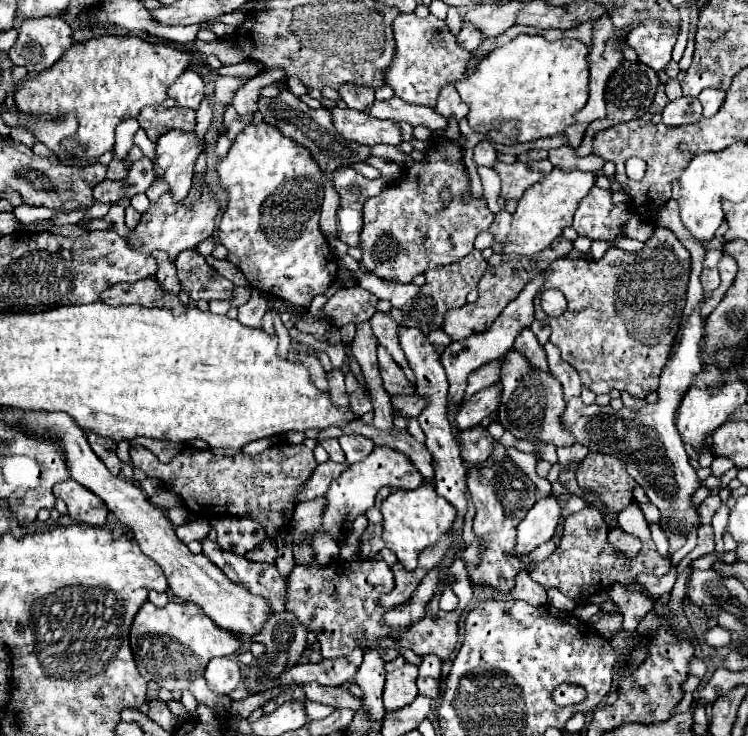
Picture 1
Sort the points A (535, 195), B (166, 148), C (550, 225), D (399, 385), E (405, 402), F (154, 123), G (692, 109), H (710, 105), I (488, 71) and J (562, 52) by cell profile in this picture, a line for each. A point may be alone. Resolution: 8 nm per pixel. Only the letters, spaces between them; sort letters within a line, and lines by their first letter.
A C
B
D
E
F
G
H
I J

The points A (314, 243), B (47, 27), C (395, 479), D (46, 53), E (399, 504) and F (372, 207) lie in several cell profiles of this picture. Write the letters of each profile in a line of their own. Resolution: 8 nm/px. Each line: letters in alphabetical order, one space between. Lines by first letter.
A
B D
C
E
F

